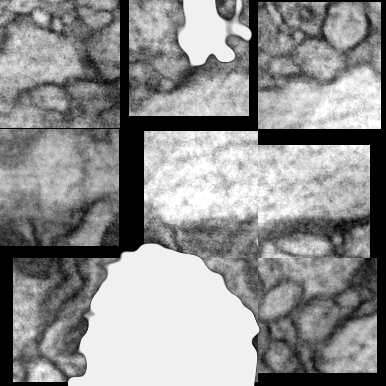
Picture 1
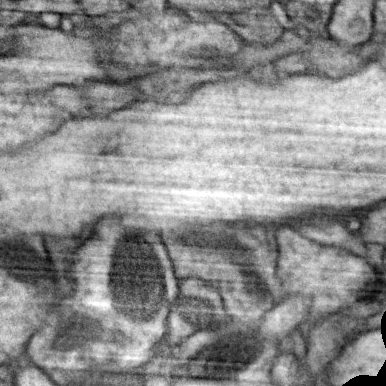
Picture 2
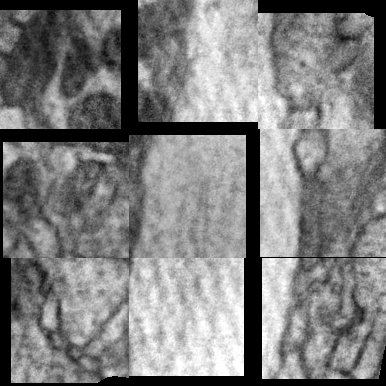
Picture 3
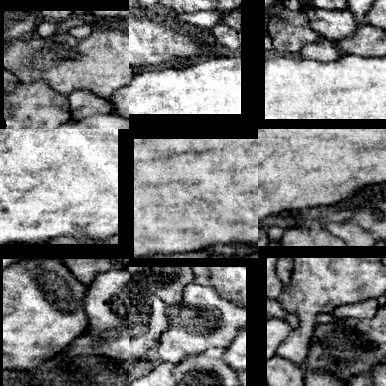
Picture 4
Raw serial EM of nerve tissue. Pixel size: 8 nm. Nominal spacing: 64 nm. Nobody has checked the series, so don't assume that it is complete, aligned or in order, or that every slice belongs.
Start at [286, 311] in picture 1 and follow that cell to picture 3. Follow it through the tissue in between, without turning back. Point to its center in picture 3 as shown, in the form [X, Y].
[41, 238]

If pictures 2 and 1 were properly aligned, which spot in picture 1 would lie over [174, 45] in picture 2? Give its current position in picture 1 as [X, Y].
[166, 31]

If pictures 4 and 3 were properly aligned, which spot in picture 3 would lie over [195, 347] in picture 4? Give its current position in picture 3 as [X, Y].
[52, 182]

